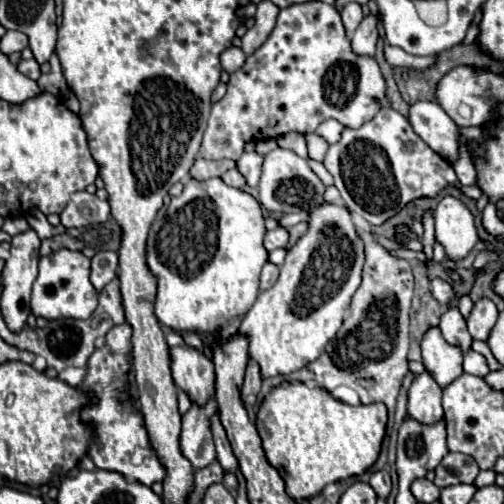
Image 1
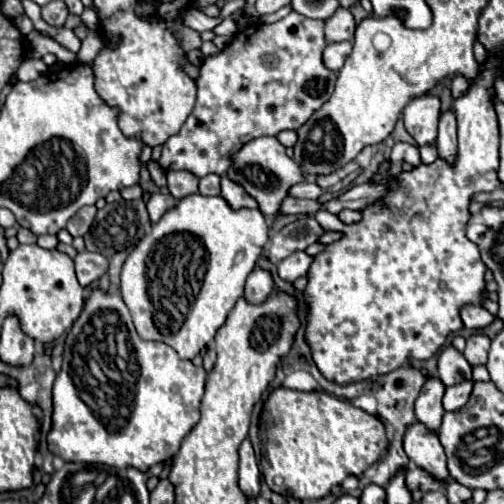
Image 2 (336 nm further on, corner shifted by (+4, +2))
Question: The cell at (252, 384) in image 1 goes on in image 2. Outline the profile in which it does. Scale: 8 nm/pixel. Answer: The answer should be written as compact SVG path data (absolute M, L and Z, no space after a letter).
M248 437L242 441L238 455L240 455L240 469L238 469L240 481L238 481L238 485L248 497L256 497L256 495L260 495L260 471L258 471L254 449L252 449L252 443Z

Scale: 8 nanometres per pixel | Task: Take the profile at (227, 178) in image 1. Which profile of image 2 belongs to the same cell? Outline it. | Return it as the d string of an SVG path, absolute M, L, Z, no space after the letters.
M206 175L200 179L200 193L202 195L220 195L220 177Z

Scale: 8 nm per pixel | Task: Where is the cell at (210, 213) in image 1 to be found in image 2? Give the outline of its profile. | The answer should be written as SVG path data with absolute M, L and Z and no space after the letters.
M192 193L182 197L176 207L168 209L164 217L152 225L150 233L136 243L122 267L120 295L132 313L138 335L146 341L170 345L182 359L198 355L214 339L216 331L224 327L232 305L244 295L244 281L256 267L256 261L270 239L268 231L270 227L258 209L232 209L220 195L204 197Z

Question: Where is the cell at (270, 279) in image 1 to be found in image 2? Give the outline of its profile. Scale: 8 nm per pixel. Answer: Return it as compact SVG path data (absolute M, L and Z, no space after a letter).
M256 267L246 279L244 297L250 303L262 303L272 293L272 289L274 289L274 281L272 281L270 271Z

